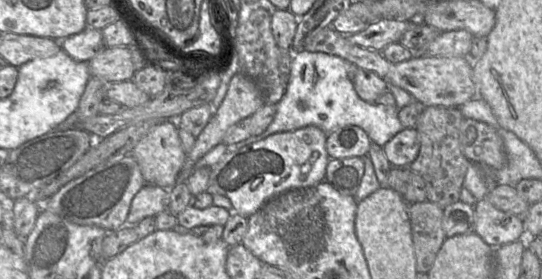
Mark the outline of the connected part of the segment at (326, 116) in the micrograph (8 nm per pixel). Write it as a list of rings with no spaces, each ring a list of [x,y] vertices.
[[[300,51],[291,59],[290,74],[286,91],[276,104],[276,113],[271,124],[259,135],[251,136],[231,146],[220,143],[201,157],[195,169],[213,167],[227,153],[260,141],[269,135],[294,131],[306,126],[316,126],[327,135],[338,128],[356,125],[361,127],[372,142],[383,147],[397,133],[404,129],[399,118],[397,106],[368,103],[362,100],[348,77],[347,63],[335,55],[323,52]]]

